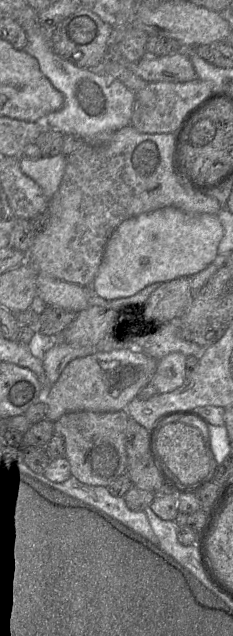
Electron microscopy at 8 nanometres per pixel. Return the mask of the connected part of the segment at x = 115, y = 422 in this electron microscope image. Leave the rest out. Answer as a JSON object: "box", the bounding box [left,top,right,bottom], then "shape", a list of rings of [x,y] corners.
{"box":[54,410,130,487],"shape":[[[126,410],[114,412],[75,411],[62,415],[54,422],[55,436],[64,440],[65,459],[69,462],[71,476],[91,486],[108,487],[121,475],[127,473],[126,430],[130,417]]]}

